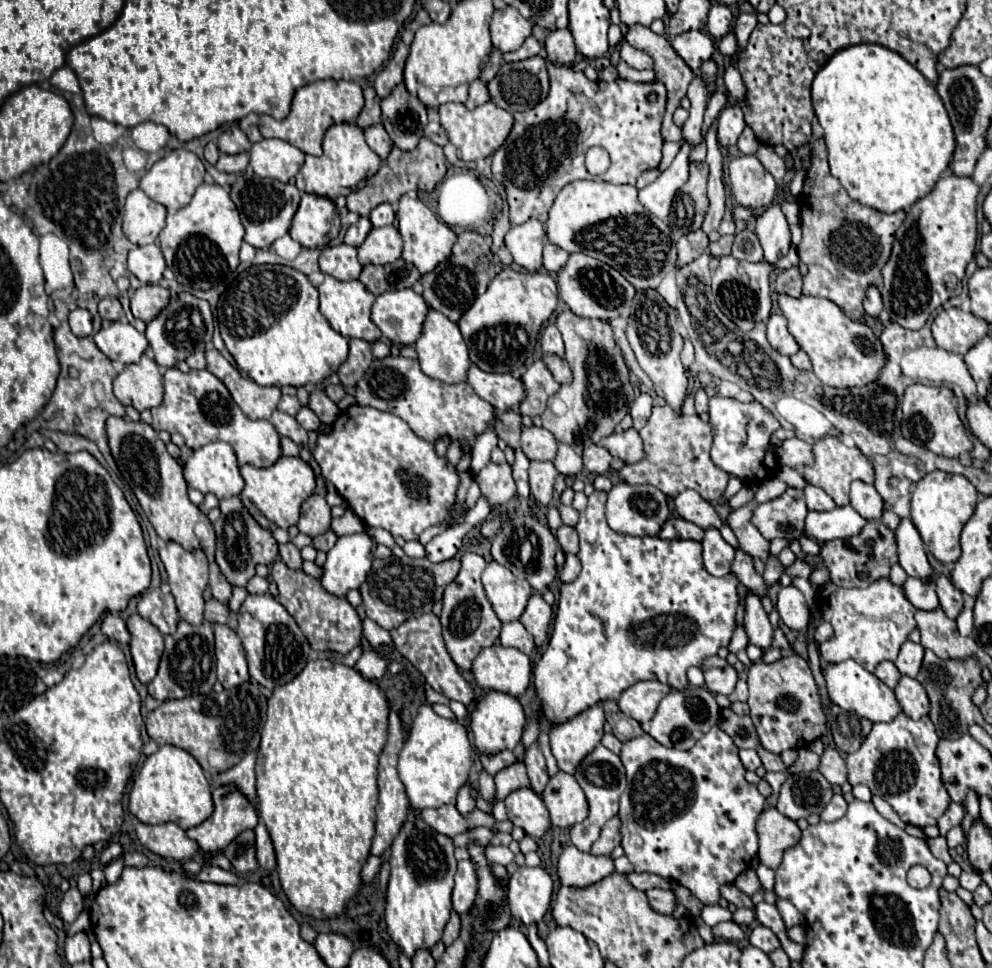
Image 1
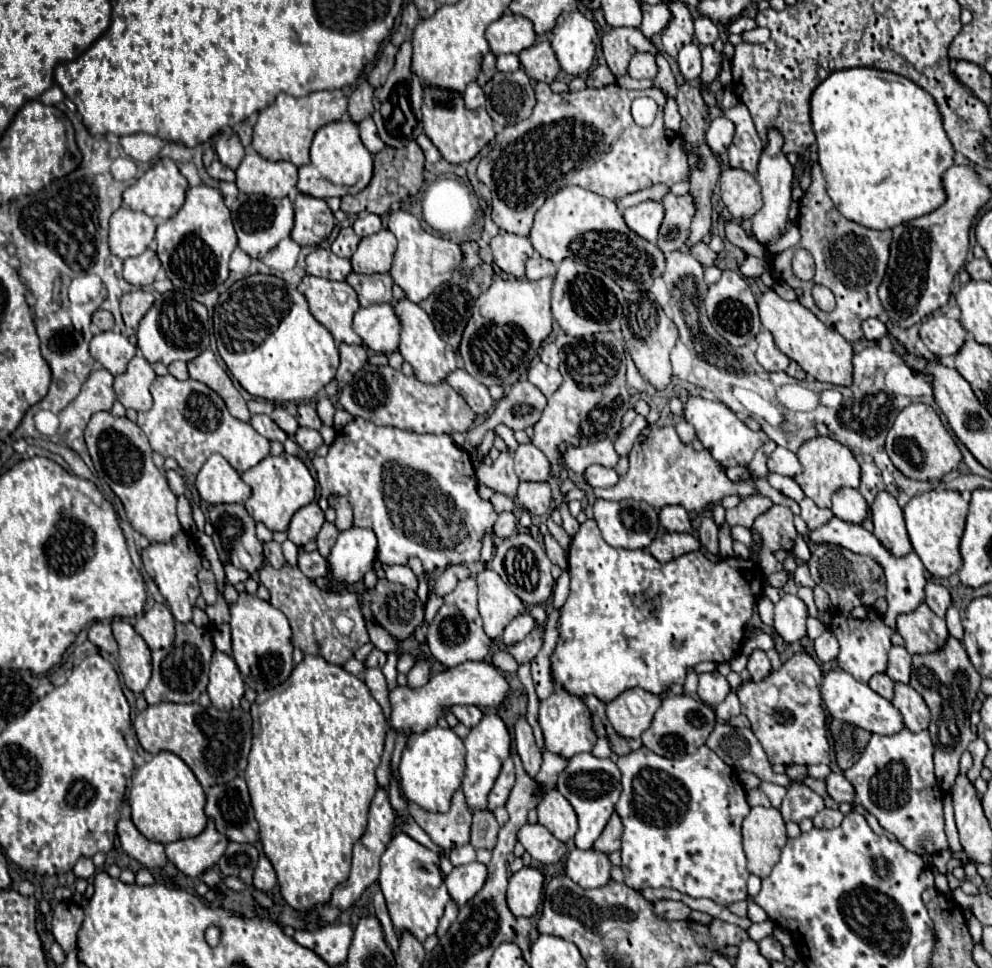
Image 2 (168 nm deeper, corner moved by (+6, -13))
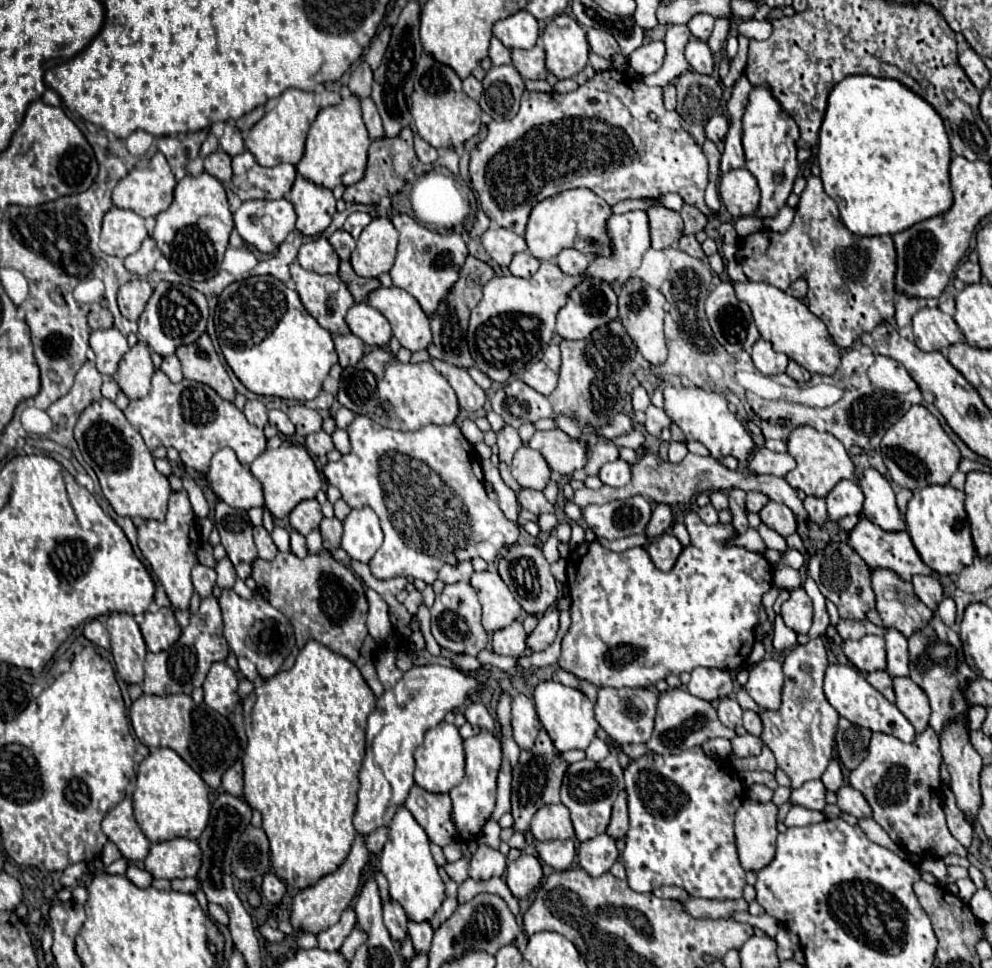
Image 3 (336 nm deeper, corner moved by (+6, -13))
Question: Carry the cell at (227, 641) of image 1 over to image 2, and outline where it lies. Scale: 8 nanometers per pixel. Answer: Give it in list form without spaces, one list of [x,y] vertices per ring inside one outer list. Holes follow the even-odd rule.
[[[218,649],[210,665],[208,695],[216,709],[232,709],[244,697],[244,681],[234,659]]]

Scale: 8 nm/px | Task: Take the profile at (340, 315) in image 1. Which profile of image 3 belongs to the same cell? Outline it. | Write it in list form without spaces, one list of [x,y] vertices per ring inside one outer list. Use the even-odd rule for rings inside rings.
[[[292,263],[290,277],[296,283],[296,293],[300,295],[304,309],[324,329],[330,333],[348,333],[344,317],[354,305],[354,299],[338,275],[320,275]]]

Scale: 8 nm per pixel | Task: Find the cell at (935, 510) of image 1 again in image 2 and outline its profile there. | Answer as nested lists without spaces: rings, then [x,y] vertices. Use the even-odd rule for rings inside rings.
[[[926,491],[910,499],[910,503],[904,509],[906,517],[906,527],[908,535],[912,541],[912,547],[924,567],[934,575],[934,577],[950,577],[954,575],[960,565],[960,537],[964,533],[964,523],[968,515],[968,501],[962,499],[960,493],[956,491]]]

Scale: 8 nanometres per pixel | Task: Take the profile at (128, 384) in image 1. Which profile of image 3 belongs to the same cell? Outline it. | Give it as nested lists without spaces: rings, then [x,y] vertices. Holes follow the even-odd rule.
[[[138,341],[126,353],[126,357],[122,357],[114,379],[128,399],[142,399],[150,391],[152,375],[154,375],[154,365],[150,359],[150,349],[144,341]]]

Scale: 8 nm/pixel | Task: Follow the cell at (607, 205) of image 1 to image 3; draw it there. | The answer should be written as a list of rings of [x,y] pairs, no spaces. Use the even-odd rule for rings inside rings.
[[[570,189],[548,197],[530,213],[530,221],[526,225],[528,251],[540,261],[556,259],[560,249],[566,247],[574,247],[584,255],[610,255],[610,235],[606,233],[610,215],[610,205],[590,189]]]

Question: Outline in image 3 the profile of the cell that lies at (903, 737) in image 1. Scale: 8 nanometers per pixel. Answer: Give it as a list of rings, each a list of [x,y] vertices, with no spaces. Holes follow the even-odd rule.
[[[930,727],[922,735],[918,735],[918,741],[914,743],[902,743],[900,739],[888,733],[874,733],[866,759],[860,763],[858,769],[850,773],[850,785],[858,789],[870,803],[874,811],[872,815],[874,821],[890,835],[894,843],[898,843],[906,851],[916,853],[920,857],[930,857],[930,855],[946,857],[950,853],[966,857],[968,851],[950,835],[946,827],[946,815],[942,811],[942,795],[940,795],[940,765],[942,765],[942,755],[940,755],[938,735]]]

